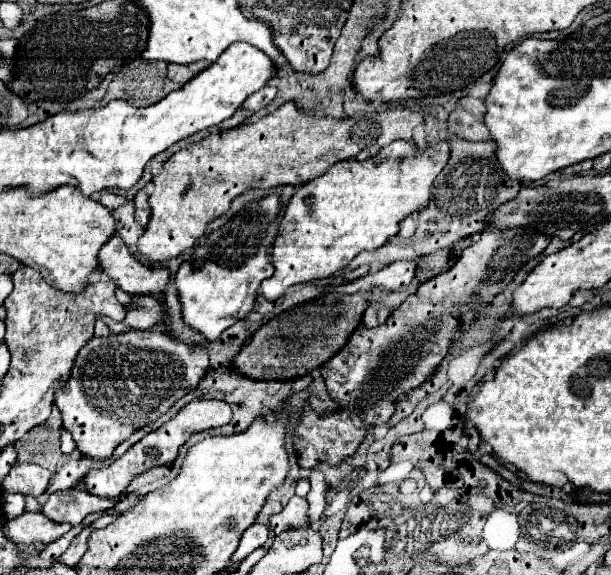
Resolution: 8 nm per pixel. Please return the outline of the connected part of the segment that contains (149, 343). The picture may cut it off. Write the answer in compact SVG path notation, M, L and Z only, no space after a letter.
M127 330L127 332L123 332L123 334L111 334L111 336L103 336L103 338L93 336L93 338L87 340L87 344L79 350L69 380L55 392L55 406L61 410L63 428L73 434L73 440L75 440L75 444L77 444L77 450L79 450L83 456L91 456L91 458L97 458L97 460L105 460L105 458L109 458L109 456L113 454L113 450L115 450L123 440L127 440L137 428L155 422L155 420L157 420L159 416L163 416L179 398L183 398L187 392L191 392L191 390L197 386L197 382L203 378L203 372L205 372L207 368L209 368L207 350L189 348L187 344L181 344L181 342L171 340L171 338L169 338L167 334L163 334L163 332L155 332L155 330Z

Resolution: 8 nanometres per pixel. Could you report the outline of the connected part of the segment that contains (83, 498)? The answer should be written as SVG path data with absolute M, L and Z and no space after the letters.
M81 484L71 490L57 490L49 494L49 500L43 504L41 514L57 524L71 524L79 526L81 520L91 512L105 512L115 506L115 500L99 498L89 494Z

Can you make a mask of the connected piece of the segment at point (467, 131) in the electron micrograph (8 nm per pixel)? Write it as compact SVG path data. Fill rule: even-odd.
M465 96L449 114L449 132L465 140L489 140L489 132L483 124L483 112L483 100Z

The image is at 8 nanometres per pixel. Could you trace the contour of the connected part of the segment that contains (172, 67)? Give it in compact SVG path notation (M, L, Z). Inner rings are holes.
M199 60L199 62L193 62L193 64L169 64L169 78L179 82L179 84L185 84L189 82L193 76L197 76L203 68L207 68L209 64L205 60Z

